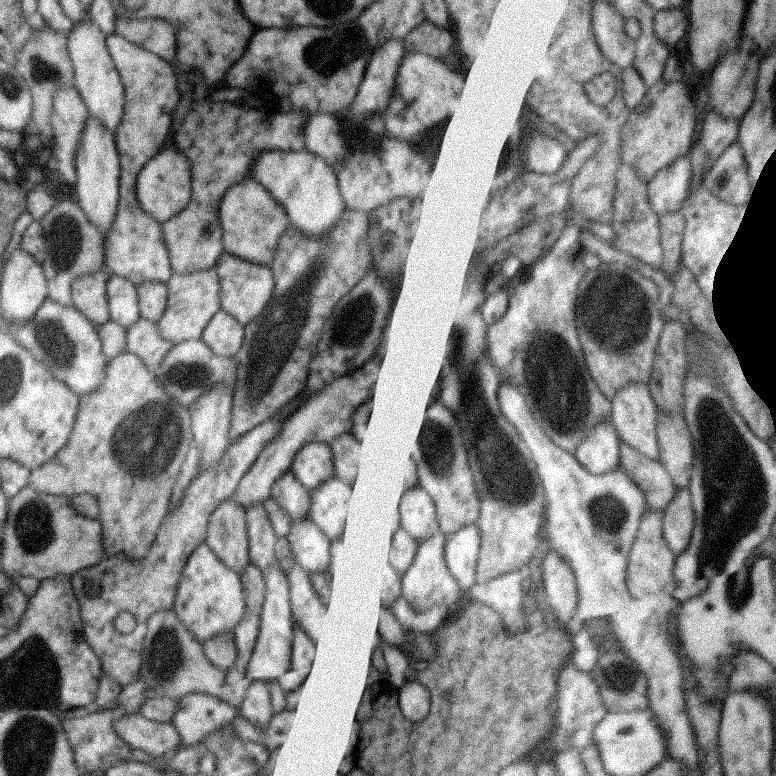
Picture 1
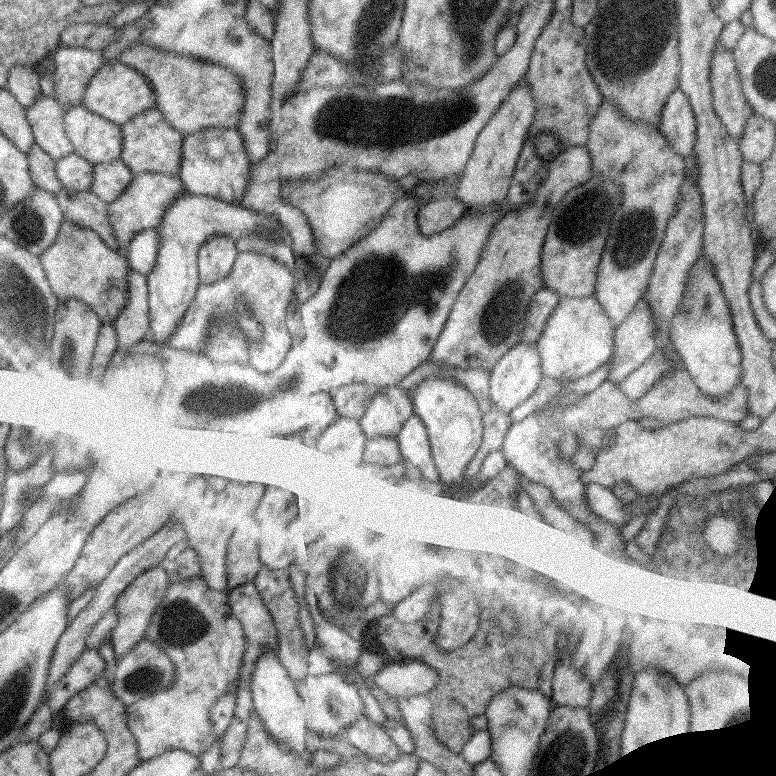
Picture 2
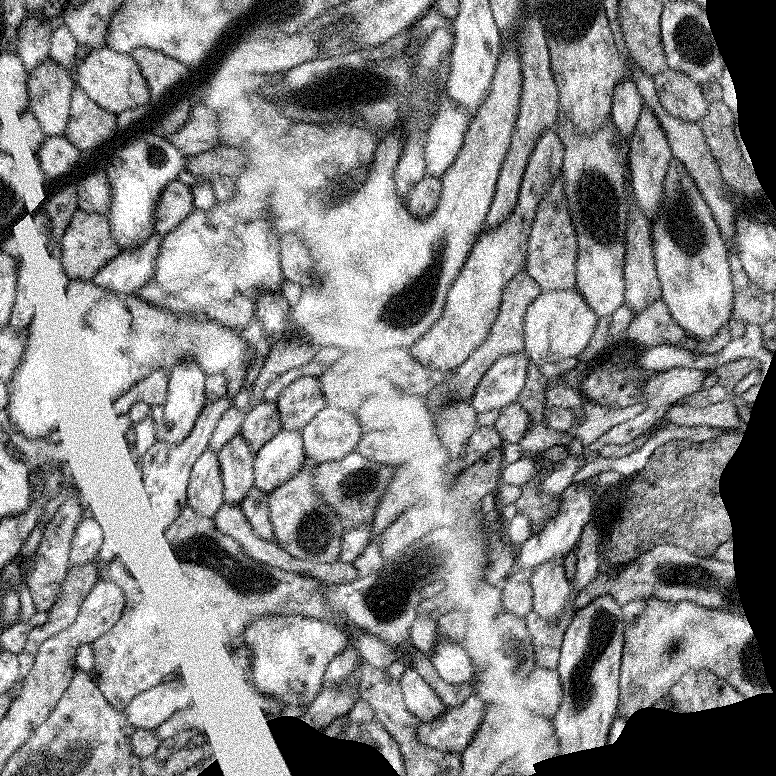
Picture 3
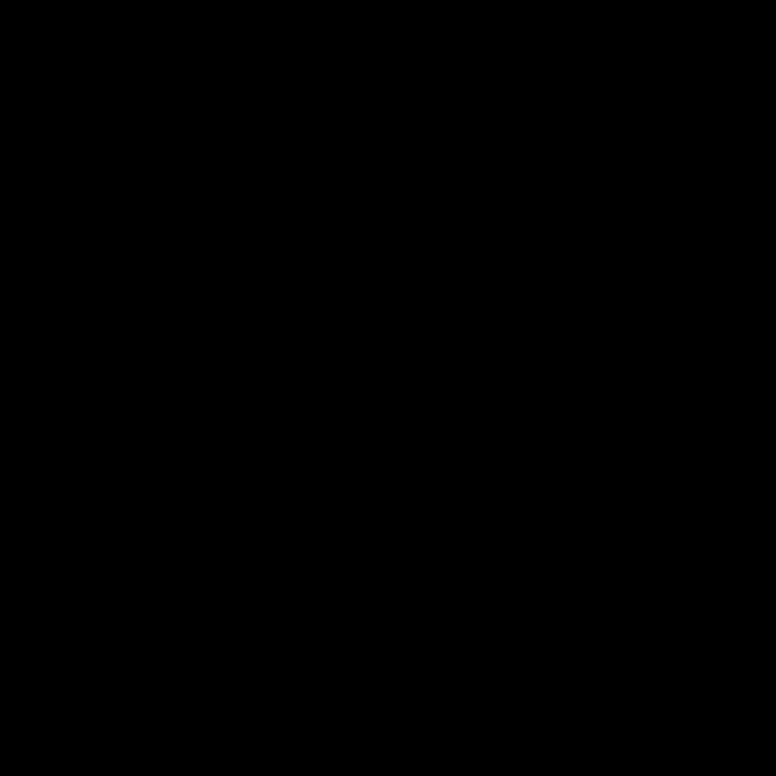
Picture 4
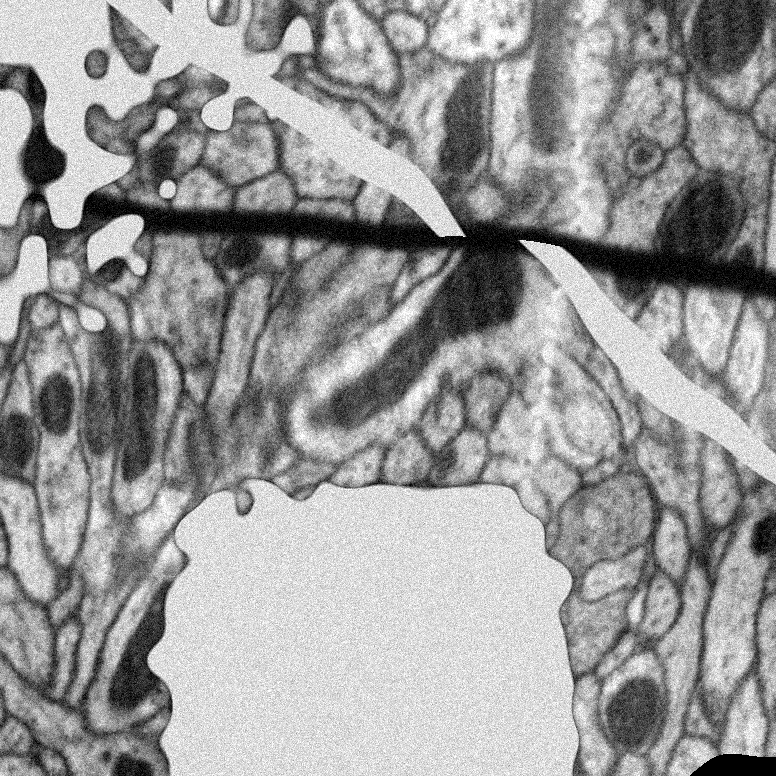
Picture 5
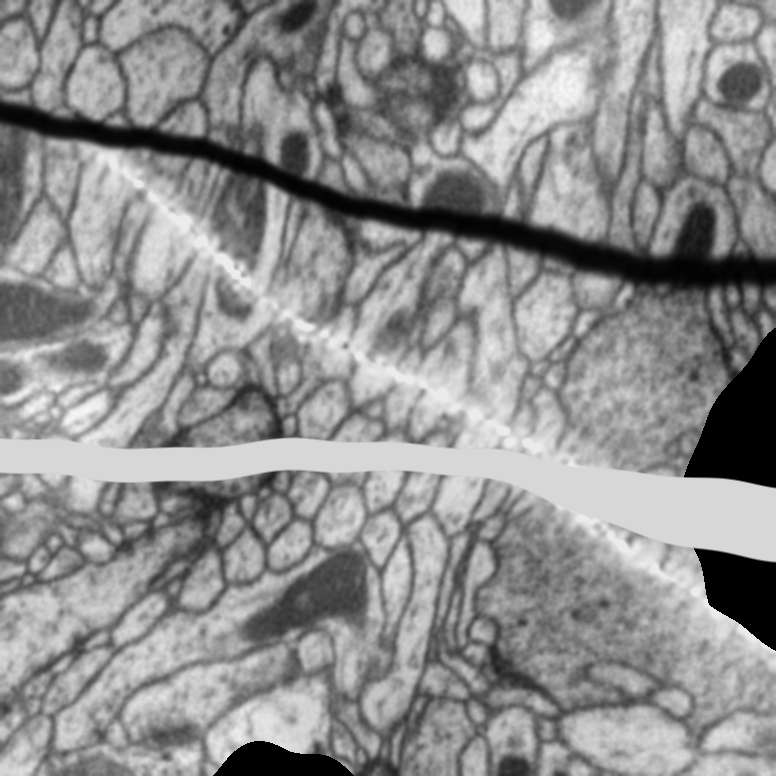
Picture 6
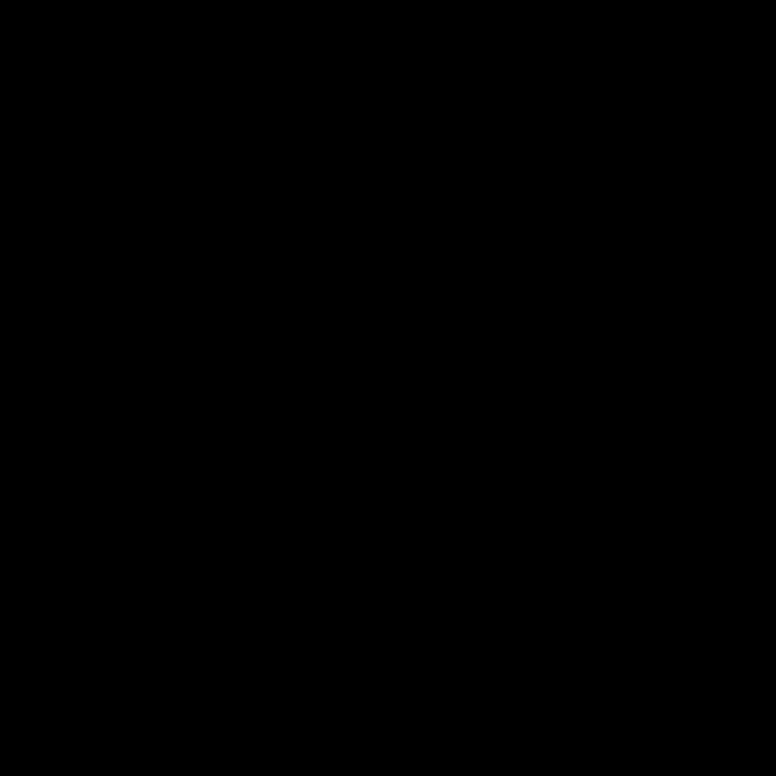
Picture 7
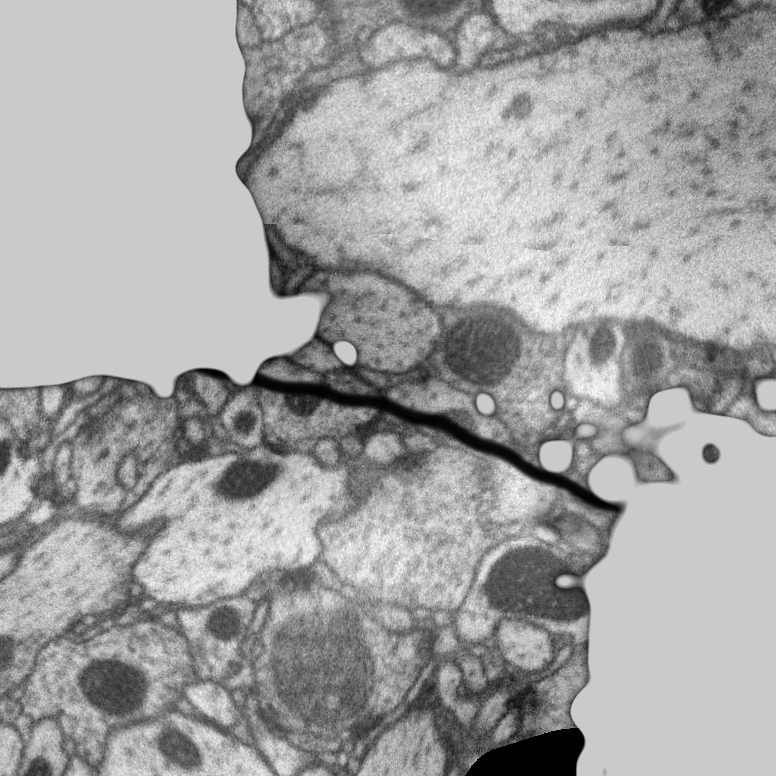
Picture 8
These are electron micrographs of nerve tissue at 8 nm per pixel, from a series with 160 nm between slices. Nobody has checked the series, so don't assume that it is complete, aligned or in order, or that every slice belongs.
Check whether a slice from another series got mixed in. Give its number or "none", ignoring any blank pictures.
8

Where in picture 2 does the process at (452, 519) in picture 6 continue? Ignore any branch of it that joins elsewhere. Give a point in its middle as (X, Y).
(515, 378)

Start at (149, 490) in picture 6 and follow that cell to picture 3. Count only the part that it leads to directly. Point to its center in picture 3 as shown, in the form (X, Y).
(52, 562)

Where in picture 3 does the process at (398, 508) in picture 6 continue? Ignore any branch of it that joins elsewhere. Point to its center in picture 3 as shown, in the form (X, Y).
(507, 338)

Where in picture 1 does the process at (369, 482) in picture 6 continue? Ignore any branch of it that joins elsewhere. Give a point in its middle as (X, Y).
(417, 513)

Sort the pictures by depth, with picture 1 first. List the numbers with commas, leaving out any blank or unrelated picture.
1, 5, 2, 3, 6

